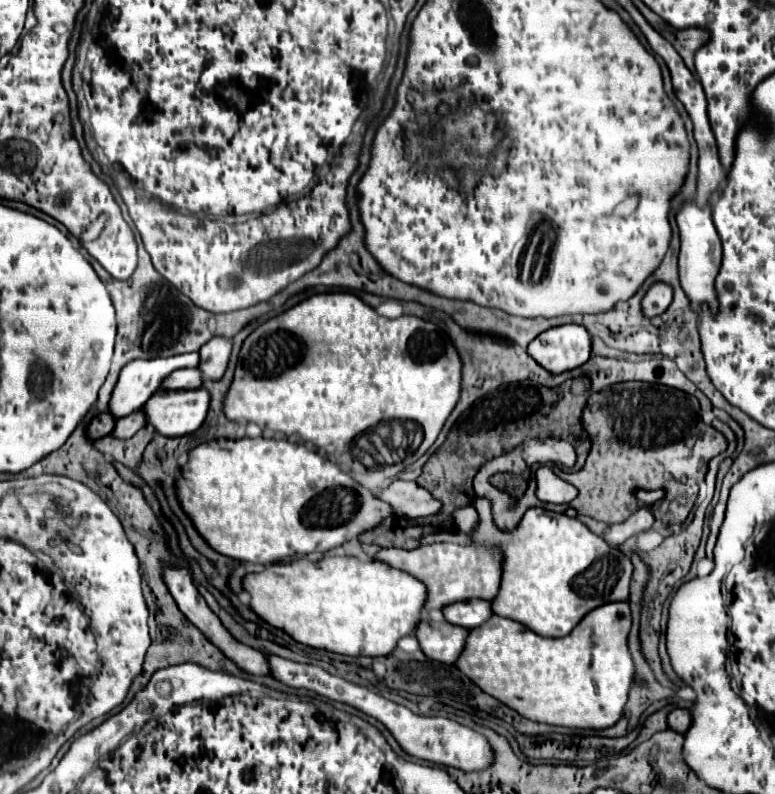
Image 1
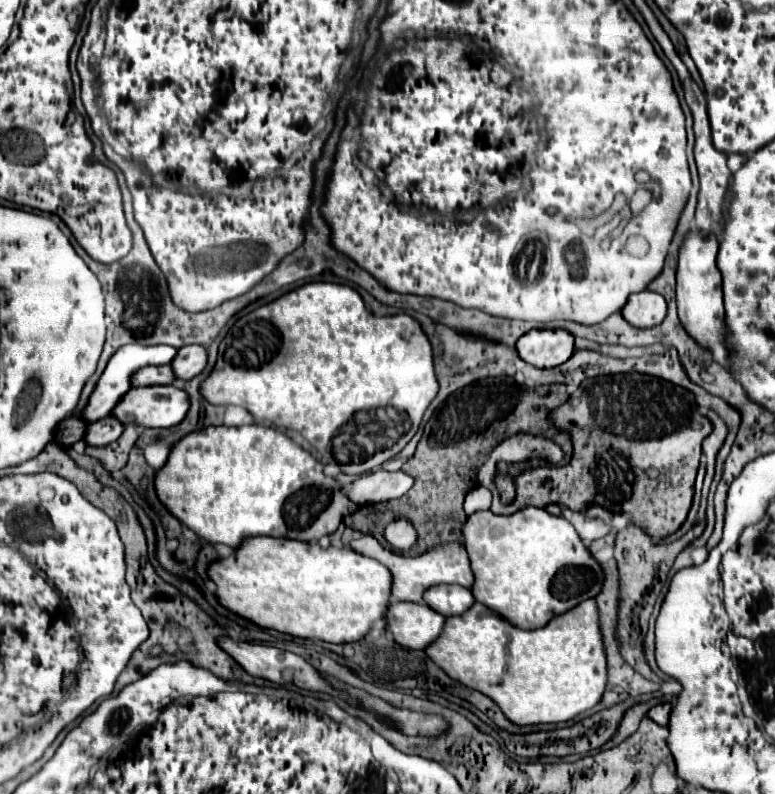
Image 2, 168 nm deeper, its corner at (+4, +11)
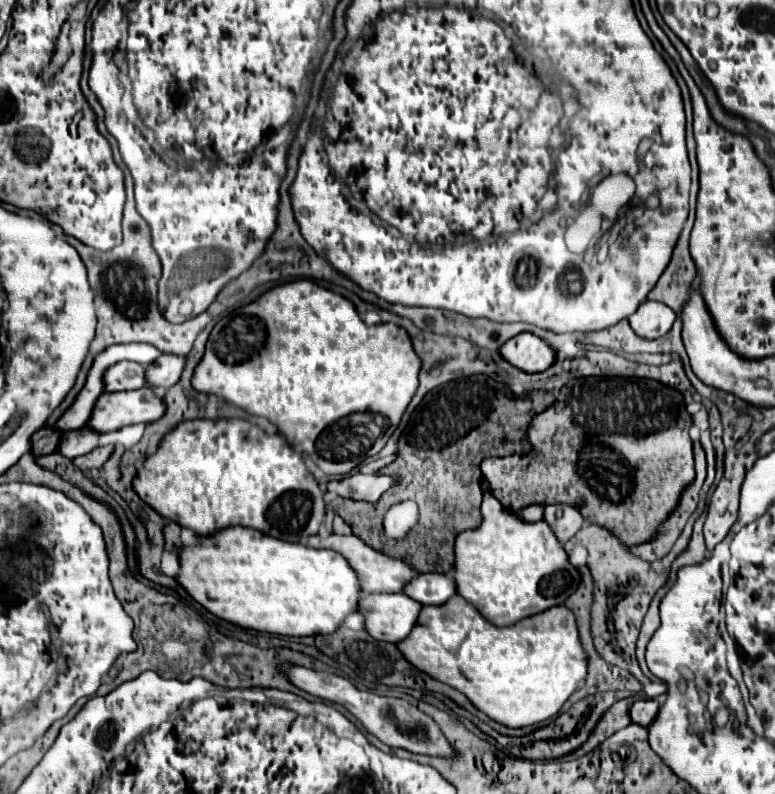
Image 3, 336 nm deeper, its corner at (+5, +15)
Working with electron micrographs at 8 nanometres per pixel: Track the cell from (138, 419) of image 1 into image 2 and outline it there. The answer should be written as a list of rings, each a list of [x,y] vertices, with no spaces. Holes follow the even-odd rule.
[[[108,416],[104,420],[98,420],[98,422],[92,422],[86,426],[84,442],[88,446],[108,446],[120,438],[122,430],[124,430],[124,426],[116,418]]]

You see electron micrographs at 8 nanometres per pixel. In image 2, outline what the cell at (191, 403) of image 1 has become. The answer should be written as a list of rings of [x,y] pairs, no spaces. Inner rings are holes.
[[[140,386],[124,394],[116,404],[112,416],[126,424],[140,424],[148,428],[172,428],[188,412],[188,394],[174,386]]]

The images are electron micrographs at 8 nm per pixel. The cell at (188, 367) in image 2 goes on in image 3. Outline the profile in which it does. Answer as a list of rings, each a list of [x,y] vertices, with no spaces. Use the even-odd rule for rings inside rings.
[[[161,354],[159,360],[147,366],[147,386],[151,388],[171,388],[179,382],[183,374],[185,358],[175,354]]]

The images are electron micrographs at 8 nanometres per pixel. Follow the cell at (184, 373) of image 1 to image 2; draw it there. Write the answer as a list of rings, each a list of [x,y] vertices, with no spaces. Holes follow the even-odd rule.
[[[170,364],[146,366],[146,368],[140,368],[138,372],[132,374],[134,388],[138,388],[138,386],[164,386],[170,382],[174,382],[174,374],[172,374]]]

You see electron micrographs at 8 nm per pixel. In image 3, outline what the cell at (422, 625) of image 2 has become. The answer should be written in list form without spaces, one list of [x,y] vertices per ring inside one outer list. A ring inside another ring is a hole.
[[[369,594],[361,598],[359,612],[365,616],[365,628],[375,640],[401,642],[417,624],[421,604],[405,594]]]

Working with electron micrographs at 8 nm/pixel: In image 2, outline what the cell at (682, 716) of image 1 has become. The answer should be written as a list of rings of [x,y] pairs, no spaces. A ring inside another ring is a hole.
[[[664,702],[664,704],[656,704],[654,708],[648,710],[648,718],[654,720],[656,724],[660,724],[660,726],[668,726],[670,710],[672,710],[672,706],[670,706],[668,702]]]

